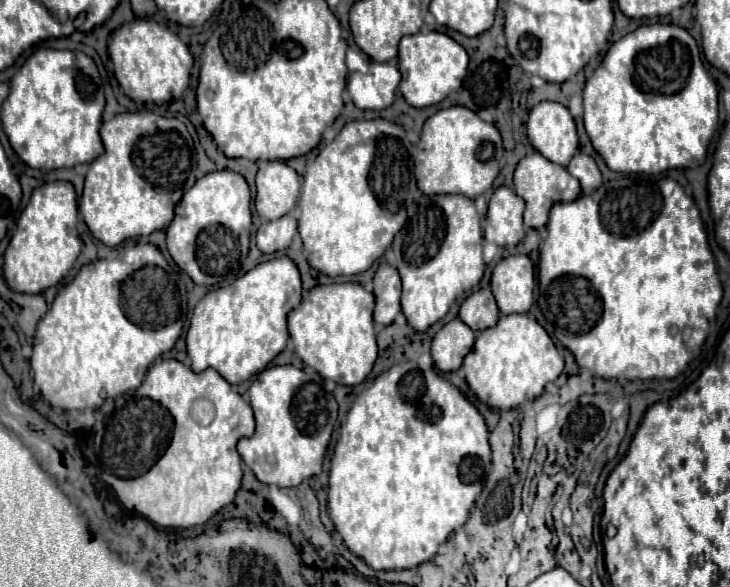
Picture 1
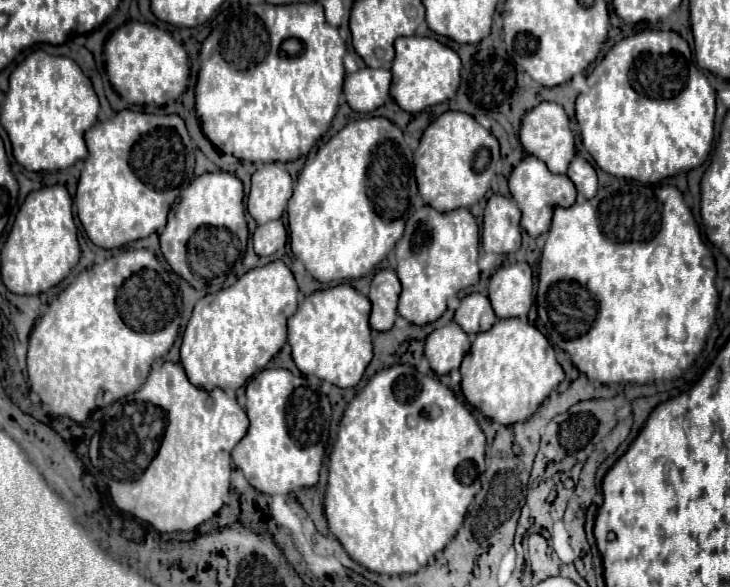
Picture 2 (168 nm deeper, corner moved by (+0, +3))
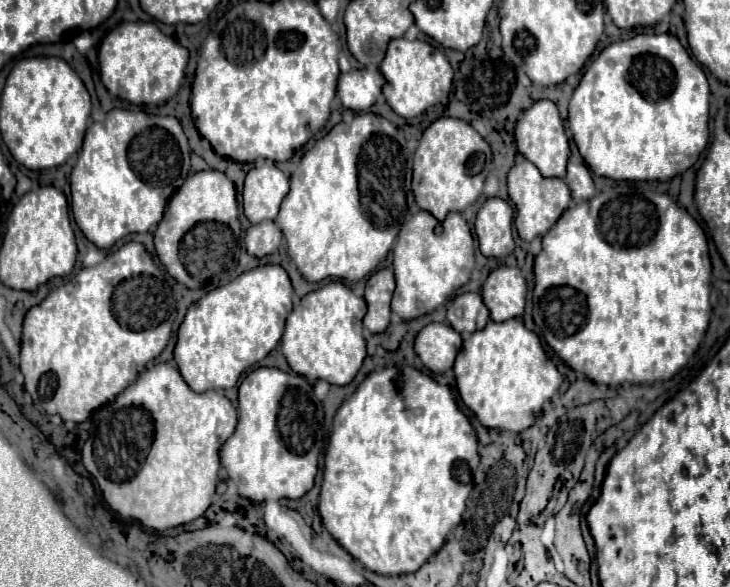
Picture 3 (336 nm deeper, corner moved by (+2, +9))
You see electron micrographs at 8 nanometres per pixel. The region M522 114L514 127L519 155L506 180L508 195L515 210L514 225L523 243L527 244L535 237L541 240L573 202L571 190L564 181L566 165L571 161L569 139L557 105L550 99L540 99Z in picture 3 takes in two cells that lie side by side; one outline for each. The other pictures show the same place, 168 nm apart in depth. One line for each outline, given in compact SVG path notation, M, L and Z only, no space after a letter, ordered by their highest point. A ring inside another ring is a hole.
M550 99L533 103L518 119L514 127L514 140L518 154L534 163L543 177L566 177L566 165L571 161L566 124L560 116L557 105Z
M518 155L514 165L507 174L507 187L509 198L515 210L514 225L517 228L523 243L531 239L541 240L547 230L559 220L565 209L572 205L571 190L564 179L558 177L543 177L534 163Z

